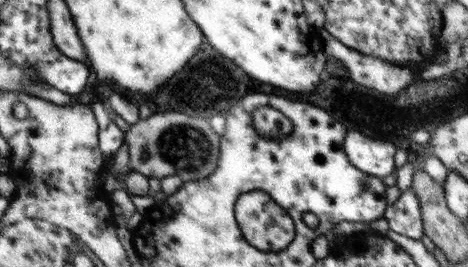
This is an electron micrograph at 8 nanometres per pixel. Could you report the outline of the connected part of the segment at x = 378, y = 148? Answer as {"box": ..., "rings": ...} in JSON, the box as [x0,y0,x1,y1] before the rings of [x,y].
{"box":[344,132,398,179],"rings":[[[348,132],[344,139],[344,150],[352,166],[381,179],[396,172],[394,154],[398,147],[386,141],[362,136],[360,132]]]}

